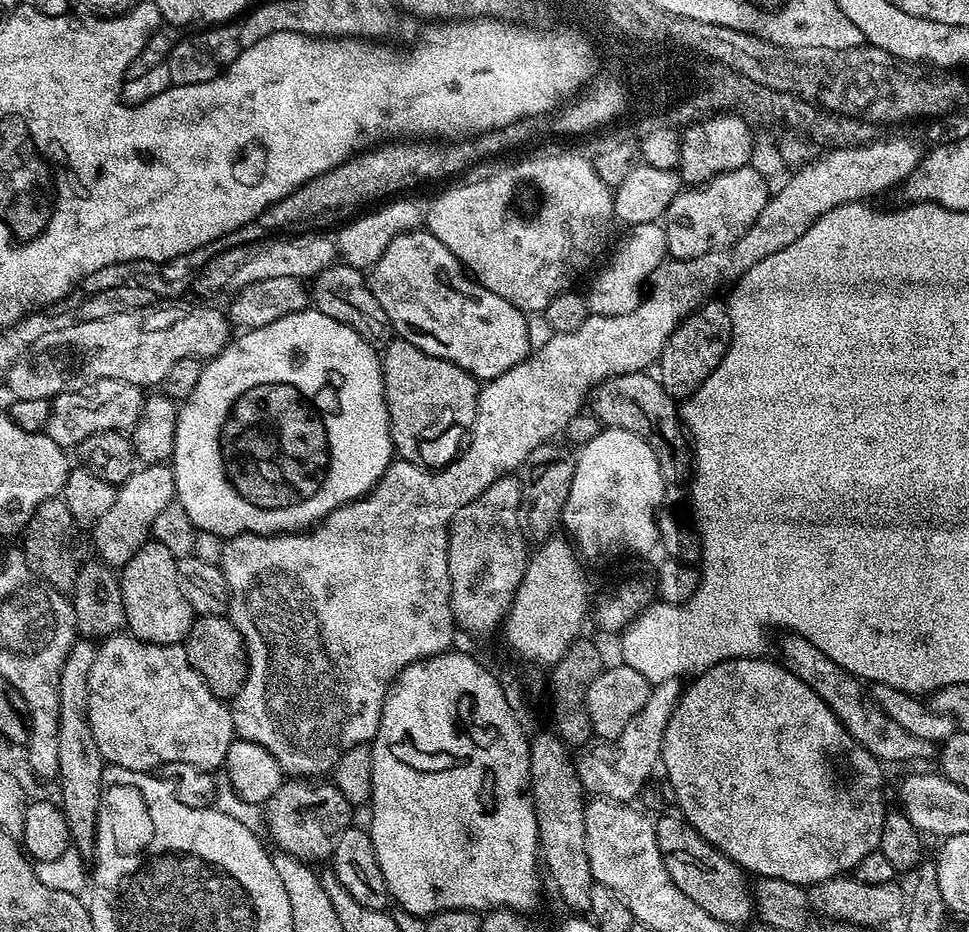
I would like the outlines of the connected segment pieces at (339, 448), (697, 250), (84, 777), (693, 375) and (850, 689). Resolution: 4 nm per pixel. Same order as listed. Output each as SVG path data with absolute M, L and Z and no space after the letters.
M309 306L302 312L286 314L270 326L250 328L229 339L228 345L207 361L200 372L192 393L179 405L177 428L174 430L174 444L170 457L170 467L174 474L176 500L186 510L194 529L209 532L219 538L240 536L243 532L255 532L257 536L269 534L300 534L311 524L327 521L333 512L365 497L376 483L384 477L384 472L394 459L392 432L388 428L388 407L384 401L384 373L382 360L377 349L368 344L342 322L326 318L326 314Z
M753 166L724 172L703 186L682 190L670 202L662 217L668 243L668 256L673 260L693 260L702 254L722 250L741 236L762 214L770 195L765 173Z
M77 638L70 646L70 654L66 654L66 662L62 662L62 674L58 678L58 804L72 832L74 847L84 858L91 857L96 850L102 774L106 767L104 755L98 750L98 742L94 742L87 714L90 669L94 667L96 649L93 641Z
M720 298L705 300L682 323L676 325L662 350L658 361L658 379L666 394L674 398L691 398L700 391L702 382L706 382L706 378L718 370L731 344L732 313L729 305L725 301L723 304Z
M784 634L780 640L780 652L783 663L800 680L801 685L809 692L815 692L822 702L836 715L838 722L844 725L844 731L852 744L862 746L871 756L876 757L881 762L894 760L896 762L906 762L916 758L935 757L935 743L924 741L916 742L916 736L907 732L905 728L896 722L890 722L882 714L878 705L873 704L866 695L866 688L861 681L838 666L822 650L810 643L806 638L795 634Z

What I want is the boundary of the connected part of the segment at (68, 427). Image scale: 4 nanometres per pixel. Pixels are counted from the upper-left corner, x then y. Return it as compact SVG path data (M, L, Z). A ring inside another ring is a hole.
M93 380L82 390L63 392L53 396L48 415L48 436L66 450L75 449L90 434L124 432L131 430L140 420L146 392L141 385L121 380Z

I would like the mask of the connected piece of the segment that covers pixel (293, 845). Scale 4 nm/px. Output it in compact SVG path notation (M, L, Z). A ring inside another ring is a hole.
M304 778L285 779L284 784L274 790L274 794L262 808L266 833L268 832L269 836L267 839L272 839L279 851L287 852L289 856L305 862L327 861L332 857L334 846L338 846L338 838L353 823L354 806L346 802L346 798L342 798L342 790L338 790L331 782L320 783L324 782L309 782Z

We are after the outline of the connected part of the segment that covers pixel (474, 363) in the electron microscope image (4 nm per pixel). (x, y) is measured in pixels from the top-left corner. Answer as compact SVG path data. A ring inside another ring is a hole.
M430 231L404 232L398 238L394 238L390 242L390 246L386 246L386 254L382 254L382 258L378 258L378 262L367 273L367 278L369 290L374 294L374 298L378 298L378 306L382 306L382 310L386 310L386 318L390 318L393 333L399 339L418 346L418 350L422 350L434 358L442 358L446 362L454 362L454 366L462 366L462 370L466 370L471 376L476 377L477 381L487 382L498 378L514 366L521 364L522 361L527 360L530 355L533 344L531 338L528 337L529 317L518 306L506 302L506 298L498 298L498 294L486 290L486 286L482 286L477 280L473 280L464 265L458 262L458 258L454 258L454 254L450 254L450 250L446 250L446 246L442 246L442 242L438 242L438 238L434 238L434 234Z

